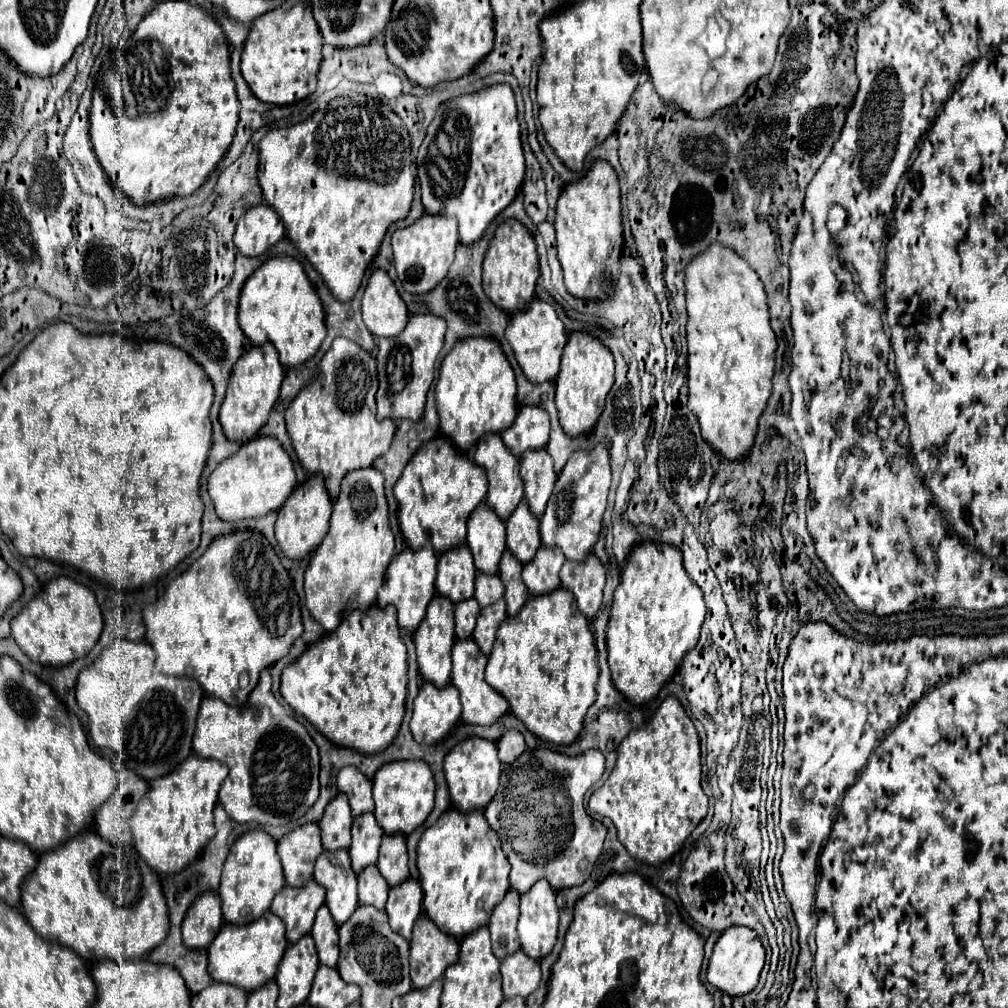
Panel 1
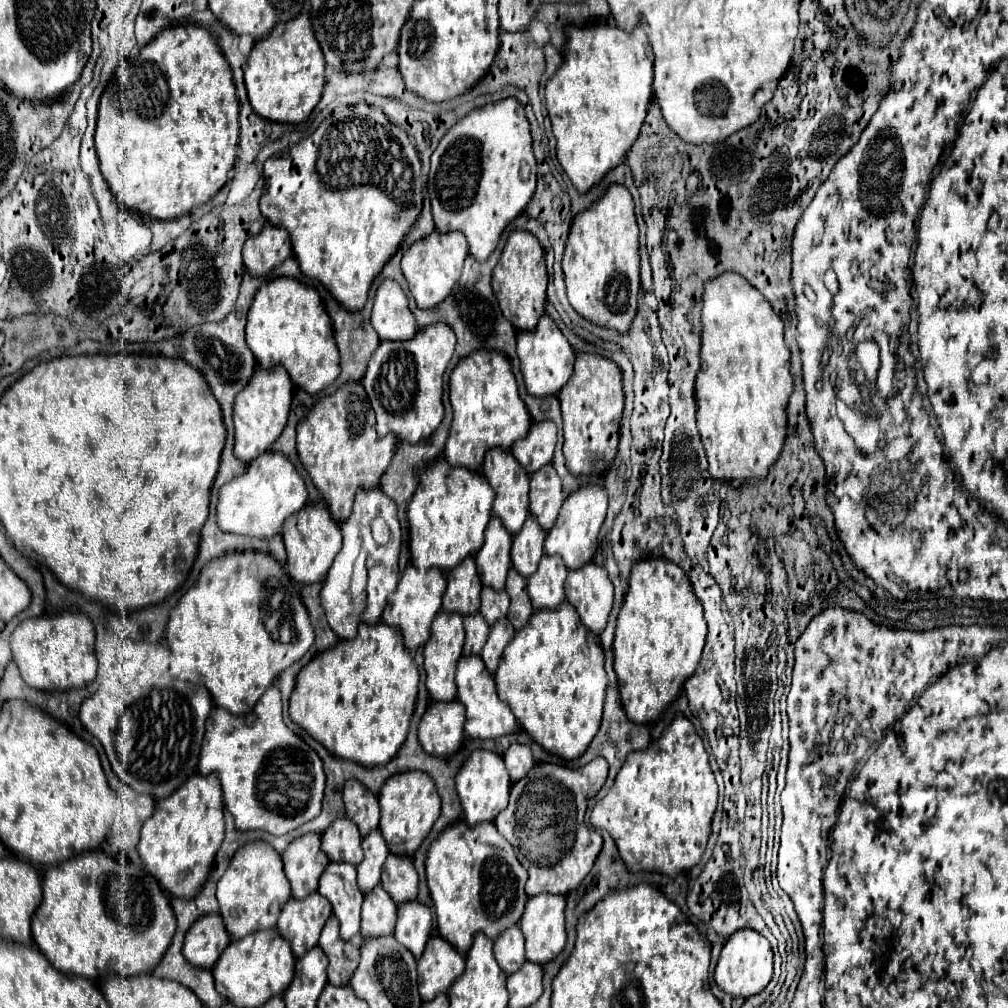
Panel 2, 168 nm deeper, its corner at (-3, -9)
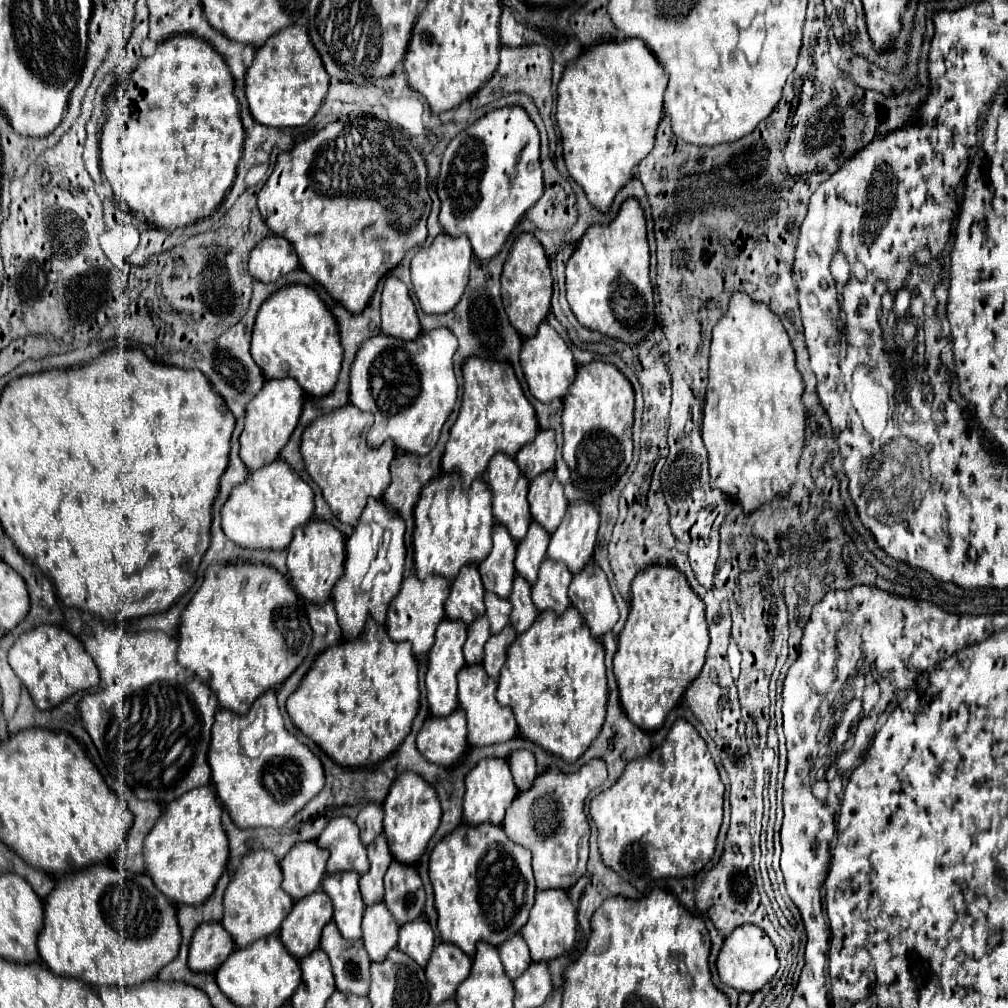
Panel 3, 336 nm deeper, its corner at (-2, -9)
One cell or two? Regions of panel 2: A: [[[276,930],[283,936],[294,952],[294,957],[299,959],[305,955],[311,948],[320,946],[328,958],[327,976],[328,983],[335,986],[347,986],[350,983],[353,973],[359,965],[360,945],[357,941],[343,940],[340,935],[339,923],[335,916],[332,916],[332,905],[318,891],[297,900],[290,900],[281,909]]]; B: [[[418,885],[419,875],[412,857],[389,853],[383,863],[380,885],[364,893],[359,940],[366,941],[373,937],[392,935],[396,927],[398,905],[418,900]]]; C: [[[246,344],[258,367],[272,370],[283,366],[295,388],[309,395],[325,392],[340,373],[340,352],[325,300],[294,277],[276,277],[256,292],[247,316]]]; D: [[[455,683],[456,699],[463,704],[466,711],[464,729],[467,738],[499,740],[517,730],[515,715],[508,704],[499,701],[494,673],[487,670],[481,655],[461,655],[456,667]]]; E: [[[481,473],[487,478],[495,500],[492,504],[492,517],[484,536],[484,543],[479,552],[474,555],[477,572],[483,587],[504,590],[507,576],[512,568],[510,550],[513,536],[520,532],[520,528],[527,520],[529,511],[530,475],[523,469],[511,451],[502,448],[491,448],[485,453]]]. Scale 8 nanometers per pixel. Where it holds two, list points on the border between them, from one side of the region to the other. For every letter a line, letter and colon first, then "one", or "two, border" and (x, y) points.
A: two, border (331, 916), (320, 930), (317, 940), (318, 945)
B: two, border (381, 884), (383, 890), (397, 905)
C: one
D: one
E: two, border (492, 515), (497, 516), (501, 520), (502, 526), (512, 536)

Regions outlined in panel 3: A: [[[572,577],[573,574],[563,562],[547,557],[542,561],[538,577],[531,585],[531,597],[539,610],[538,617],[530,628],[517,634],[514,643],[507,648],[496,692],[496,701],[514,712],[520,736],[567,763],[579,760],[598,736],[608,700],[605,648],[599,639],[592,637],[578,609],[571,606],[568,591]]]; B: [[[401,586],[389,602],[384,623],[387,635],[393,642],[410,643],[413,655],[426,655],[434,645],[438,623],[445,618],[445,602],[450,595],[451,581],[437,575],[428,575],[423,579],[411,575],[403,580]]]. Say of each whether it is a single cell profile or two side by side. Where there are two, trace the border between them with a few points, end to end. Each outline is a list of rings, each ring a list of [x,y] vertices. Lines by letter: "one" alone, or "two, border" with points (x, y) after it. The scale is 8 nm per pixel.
A: two, border (570, 605), (559, 614), (547, 609), (539, 612)
B: one

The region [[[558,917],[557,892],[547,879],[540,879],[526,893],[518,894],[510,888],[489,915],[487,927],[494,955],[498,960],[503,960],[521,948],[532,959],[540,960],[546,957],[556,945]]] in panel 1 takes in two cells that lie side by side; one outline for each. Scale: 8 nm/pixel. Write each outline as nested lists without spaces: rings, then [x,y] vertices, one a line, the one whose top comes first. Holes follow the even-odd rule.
[[[540,879],[526,893],[520,894],[519,911],[517,932],[522,951],[532,959],[540,960],[542,957],[546,957],[556,945],[559,929],[557,892],[550,886],[547,879]]]
[[[510,888],[489,915],[487,927],[491,935],[492,950],[498,960],[513,955],[521,948],[517,932],[519,897],[520,894]]]

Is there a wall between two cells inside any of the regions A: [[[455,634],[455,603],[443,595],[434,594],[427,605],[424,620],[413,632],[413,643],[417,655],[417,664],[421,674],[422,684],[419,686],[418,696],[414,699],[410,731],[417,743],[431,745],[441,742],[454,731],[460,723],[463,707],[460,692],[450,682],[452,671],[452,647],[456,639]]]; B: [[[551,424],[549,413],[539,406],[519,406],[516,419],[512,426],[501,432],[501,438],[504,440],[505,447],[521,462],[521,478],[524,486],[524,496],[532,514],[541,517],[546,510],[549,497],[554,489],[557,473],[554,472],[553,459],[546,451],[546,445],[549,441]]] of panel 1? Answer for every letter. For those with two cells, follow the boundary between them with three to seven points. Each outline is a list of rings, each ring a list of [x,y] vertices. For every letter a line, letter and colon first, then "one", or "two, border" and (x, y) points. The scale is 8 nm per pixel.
A: two, border (422, 681), (427, 679), (437, 686), (450, 683)
B: two, border (544, 448), (528, 448), (520, 458)

